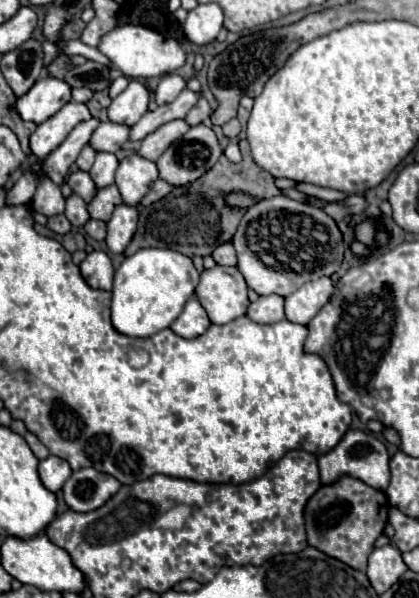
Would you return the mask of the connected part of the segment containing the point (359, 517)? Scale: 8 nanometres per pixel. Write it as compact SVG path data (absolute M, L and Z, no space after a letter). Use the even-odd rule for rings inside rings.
M343 475L331 485L321 485L305 505L307 541L311 547L347 563L353 569L365 571L367 557L375 547L375 539L387 525L389 501L383 491L365 485L363 481Z

